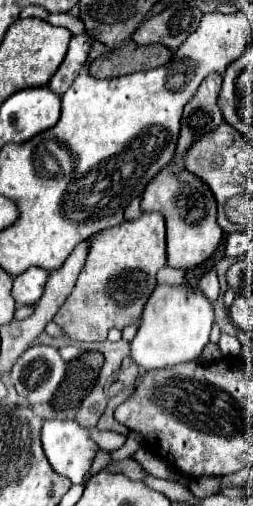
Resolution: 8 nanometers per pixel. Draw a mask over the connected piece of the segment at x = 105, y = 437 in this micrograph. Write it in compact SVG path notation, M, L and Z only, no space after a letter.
M89 428L89 432L91 432L91 438L99 444L99 448L101 448L101 450L107 450L107 452L113 452L113 450L121 448L121 446L125 444L125 440L127 440L127 436L123 436L123 434L101 432L101 430L97 430L97 428Z

